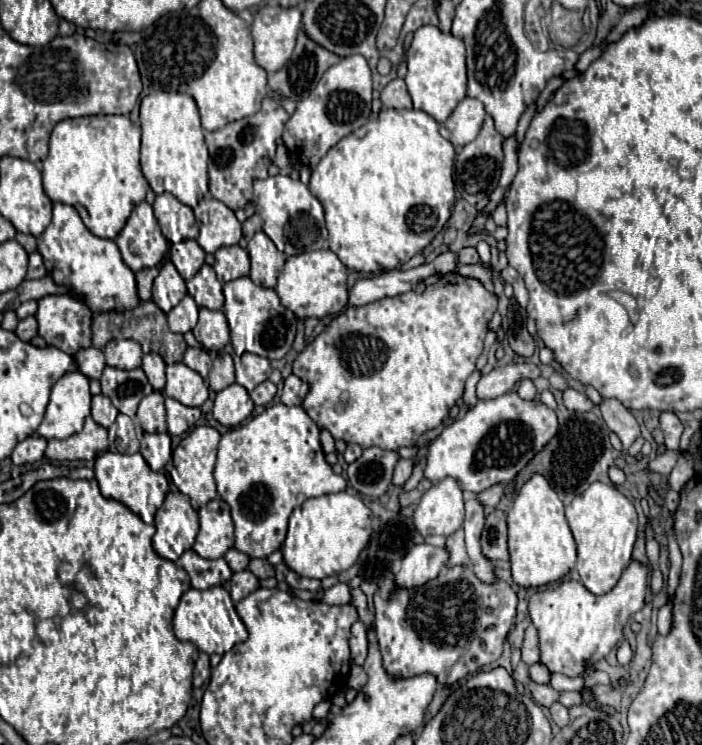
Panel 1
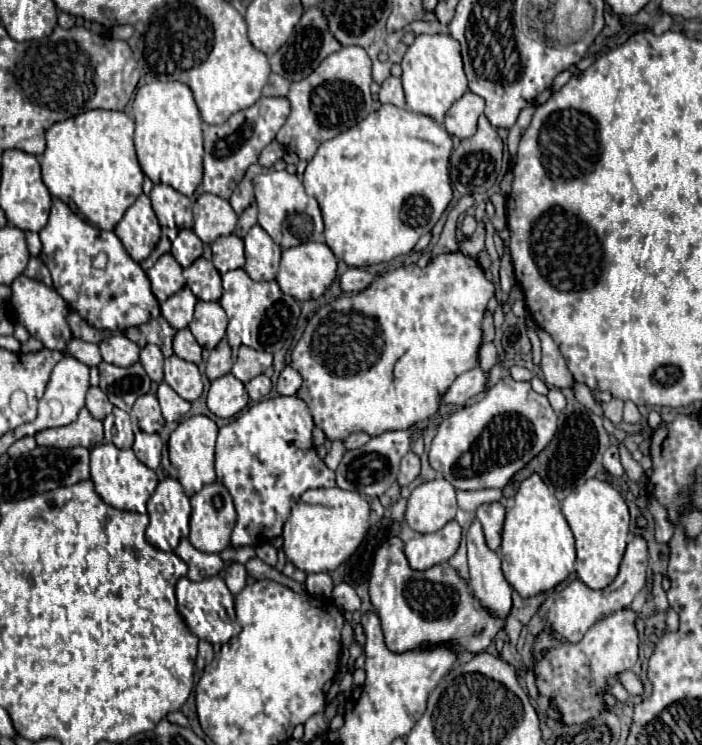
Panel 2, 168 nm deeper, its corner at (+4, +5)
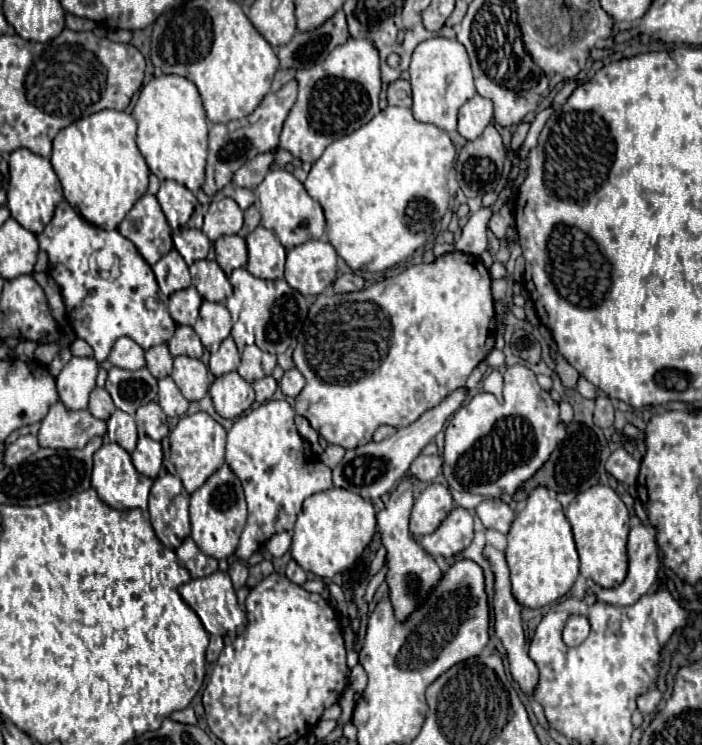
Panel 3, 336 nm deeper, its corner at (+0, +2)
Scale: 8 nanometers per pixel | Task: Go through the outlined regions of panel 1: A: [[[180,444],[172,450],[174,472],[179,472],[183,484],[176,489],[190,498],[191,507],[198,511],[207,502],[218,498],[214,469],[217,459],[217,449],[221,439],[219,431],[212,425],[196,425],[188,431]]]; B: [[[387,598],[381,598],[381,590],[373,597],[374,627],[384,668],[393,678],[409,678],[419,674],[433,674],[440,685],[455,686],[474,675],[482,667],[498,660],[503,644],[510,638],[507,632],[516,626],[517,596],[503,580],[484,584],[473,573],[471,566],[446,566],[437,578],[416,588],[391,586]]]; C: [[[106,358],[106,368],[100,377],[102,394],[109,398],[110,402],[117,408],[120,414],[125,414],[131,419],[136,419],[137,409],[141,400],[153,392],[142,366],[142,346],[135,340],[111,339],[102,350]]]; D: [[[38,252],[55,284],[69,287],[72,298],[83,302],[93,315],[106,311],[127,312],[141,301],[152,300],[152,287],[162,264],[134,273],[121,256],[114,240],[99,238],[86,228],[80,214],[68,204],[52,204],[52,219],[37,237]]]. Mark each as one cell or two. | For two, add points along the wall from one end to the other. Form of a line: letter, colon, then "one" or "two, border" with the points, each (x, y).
A: one
B: one
C: two, border (106, 366), (111, 365), (120, 369), (139, 367)
D: two, border (135, 273), (137, 295), (142, 300)

